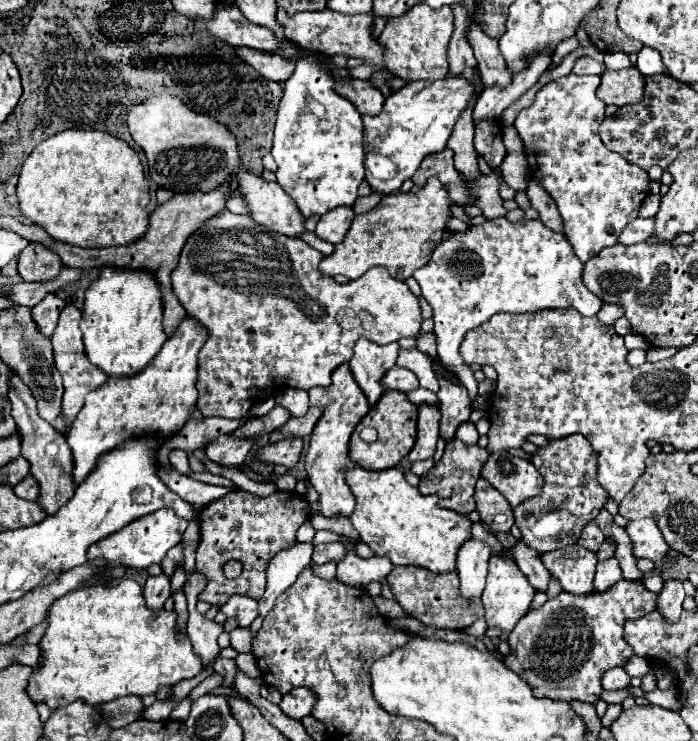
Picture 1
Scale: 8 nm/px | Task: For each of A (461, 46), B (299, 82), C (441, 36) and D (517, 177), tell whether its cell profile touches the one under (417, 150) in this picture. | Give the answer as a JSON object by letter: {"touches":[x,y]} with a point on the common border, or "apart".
{"A":{"touches":[466,80]},"B":{"touches":[364,146]},"C":{"touches":[428,80]},"D":"apart"}

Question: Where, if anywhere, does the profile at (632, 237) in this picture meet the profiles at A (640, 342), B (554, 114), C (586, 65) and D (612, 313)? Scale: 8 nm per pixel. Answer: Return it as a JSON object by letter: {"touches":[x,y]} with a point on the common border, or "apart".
{"A":"apart","B":{"touches":[624,227]},"C":"apart","D":"apart"}

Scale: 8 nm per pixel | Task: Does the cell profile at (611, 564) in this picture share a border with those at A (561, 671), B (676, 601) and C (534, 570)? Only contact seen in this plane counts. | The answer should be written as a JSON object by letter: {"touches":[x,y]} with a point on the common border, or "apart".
{"A":{"touches":[608,587]},"B":"apart","C":"apart"}

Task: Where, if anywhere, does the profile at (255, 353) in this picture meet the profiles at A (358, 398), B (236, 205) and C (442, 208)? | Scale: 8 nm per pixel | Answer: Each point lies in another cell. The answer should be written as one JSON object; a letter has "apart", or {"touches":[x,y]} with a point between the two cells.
{"A":{"touches":[330,378]},"B":{"touches":[235,213]},"C":{"touches":[382,266]}}

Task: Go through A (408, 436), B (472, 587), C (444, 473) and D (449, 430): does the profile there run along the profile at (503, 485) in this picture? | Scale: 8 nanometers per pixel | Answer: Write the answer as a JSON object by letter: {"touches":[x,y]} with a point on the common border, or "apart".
{"A":"apart","B":"apart","C":{"touches":[483,464]},"D":"apart"}

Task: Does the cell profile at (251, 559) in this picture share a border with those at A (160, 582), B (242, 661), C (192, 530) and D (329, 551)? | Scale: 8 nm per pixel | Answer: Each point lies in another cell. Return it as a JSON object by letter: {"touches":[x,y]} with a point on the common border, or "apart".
{"A":"apart","B":"apart","C":{"touches":[197,546]},"D":"apart"}

